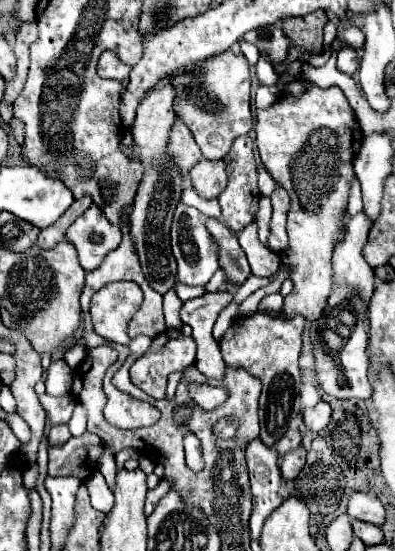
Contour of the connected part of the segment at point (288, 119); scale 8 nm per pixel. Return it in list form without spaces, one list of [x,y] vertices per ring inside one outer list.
[[[313,86],[299,98],[283,94],[267,110],[257,110],[255,132],[261,164],[291,196],[287,216],[289,248],[281,254],[281,262],[289,270],[293,292],[285,296],[281,312],[285,312],[287,320],[303,316],[315,324],[327,306],[333,286],[331,256],[335,246],[345,238],[341,212],[347,210],[349,190],[355,178],[353,156],[361,148],[363,134],[345,94],[337,86],[327,90]]]

